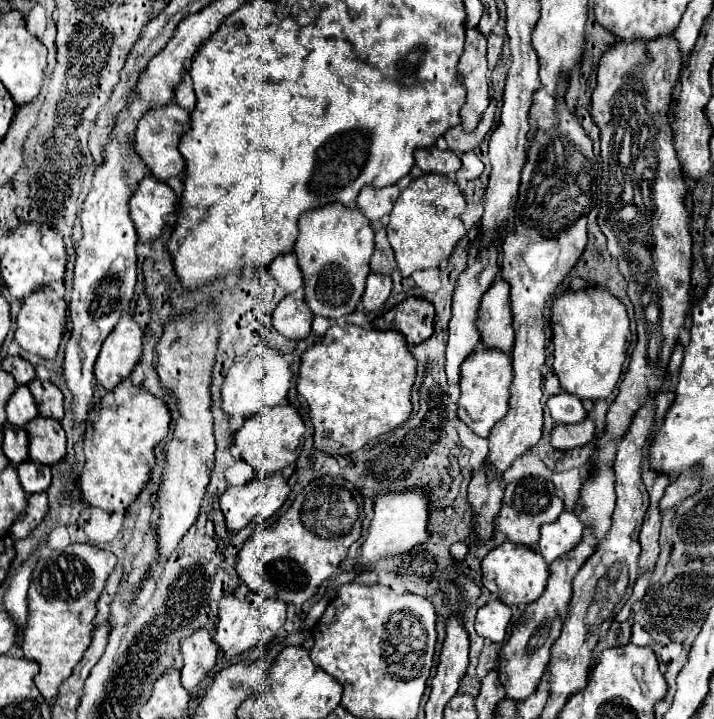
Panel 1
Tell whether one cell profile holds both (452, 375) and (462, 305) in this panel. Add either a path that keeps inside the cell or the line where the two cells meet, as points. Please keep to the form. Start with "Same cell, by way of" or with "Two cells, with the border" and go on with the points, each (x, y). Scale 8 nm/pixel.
Same cell, by way of (457, 345)

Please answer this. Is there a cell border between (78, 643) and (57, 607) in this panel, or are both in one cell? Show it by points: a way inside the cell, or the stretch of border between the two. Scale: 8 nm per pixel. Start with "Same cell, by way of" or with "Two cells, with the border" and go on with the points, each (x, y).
Same cell, by way of (66, 639)

